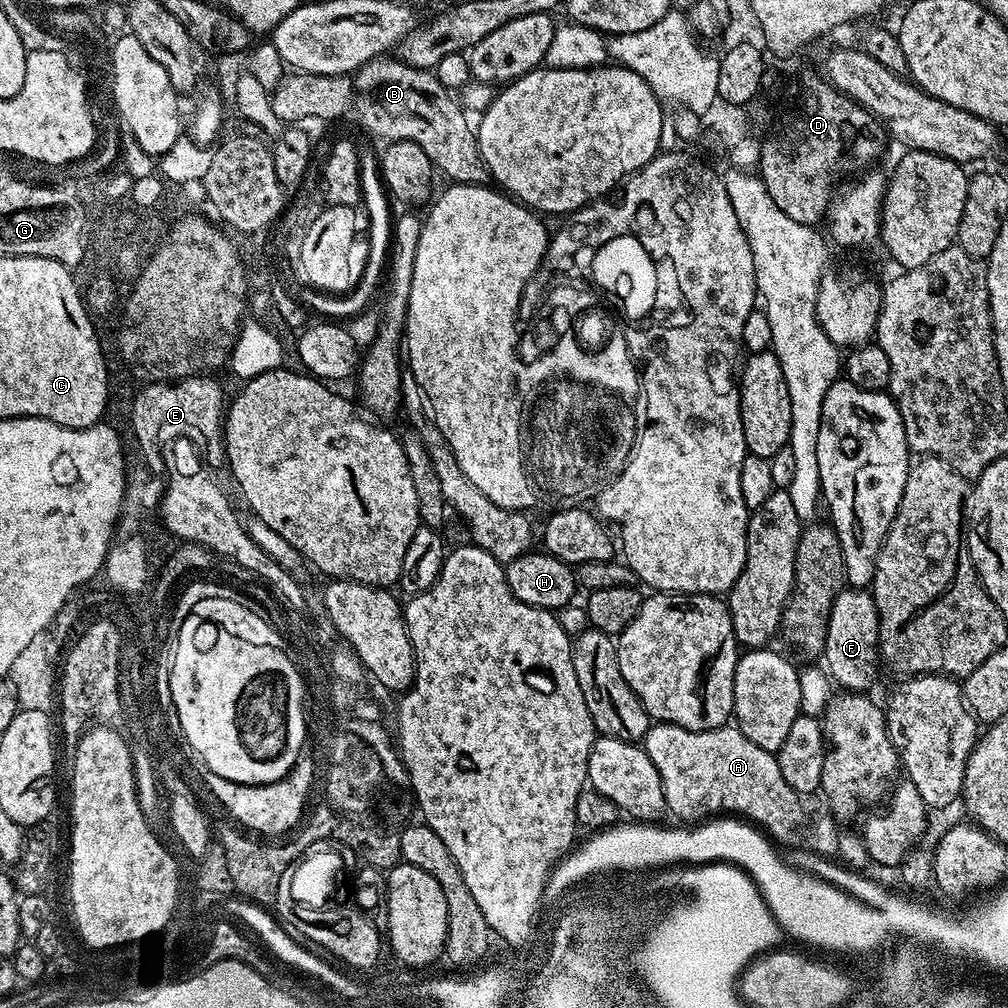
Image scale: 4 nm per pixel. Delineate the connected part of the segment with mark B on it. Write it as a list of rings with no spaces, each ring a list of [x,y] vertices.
[[[377,58],[362,67],[351,77],[354,93],[354,112],[360,124],[372,136],[381,136],[384,142],[405,140],[414,142],[426,150],[433,169],[444,176],[449,176],[452,184],[489,183],[488,167],[480,156],[480,147],[476,141],[473,125],[468,125],[469,113],[462,107],[459,99],[449,89],[438,82],[435,71],[426,68],[415,68],[399,58]]]

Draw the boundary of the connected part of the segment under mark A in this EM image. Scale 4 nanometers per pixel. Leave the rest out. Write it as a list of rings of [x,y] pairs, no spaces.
[[[653,723],[642,741],[644,753],[654,762],[662,778],[664,807],[680,822],[704,822],[724,814],[735,814],[763,830],[773,841],[788,840],[799,833],[800,797],[782,778],[773,753],[754,746],[735,726],[709,732],[686,730],[677,724]]]

